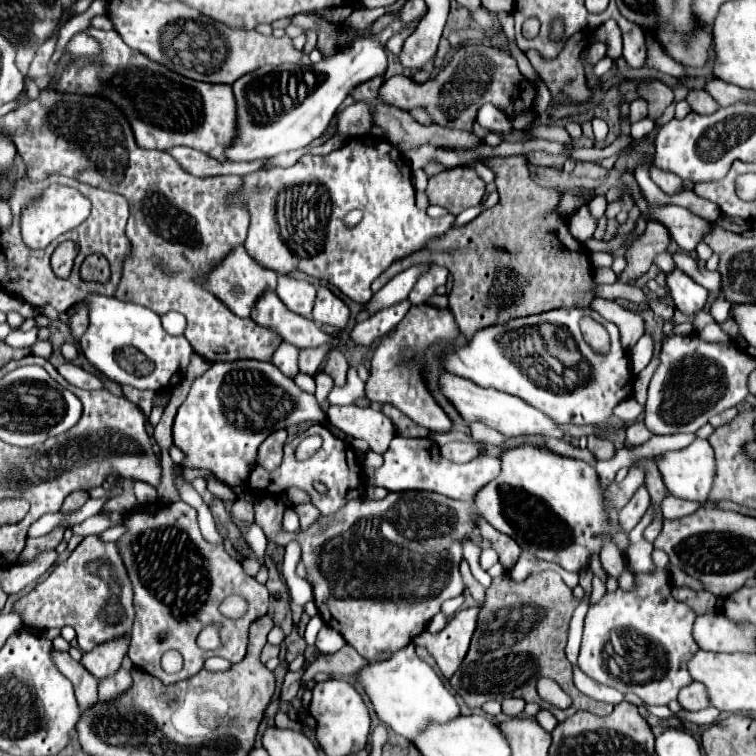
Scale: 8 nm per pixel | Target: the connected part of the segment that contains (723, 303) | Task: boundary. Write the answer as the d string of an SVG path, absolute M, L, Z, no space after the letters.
M721 297L717 298L711 304L710 312L718 324L724 322L727 319L731 305L732 304L729 301Z

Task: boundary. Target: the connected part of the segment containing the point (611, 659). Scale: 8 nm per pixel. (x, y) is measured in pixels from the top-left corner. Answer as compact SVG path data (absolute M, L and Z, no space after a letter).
M663 571L639 577L633 591L617 589L587 611L579 667L597 683L635 693L649 705L667 705L677 699L679 689L693 679L687 673L687 661L699 651L693 639L695 611L671 597L671 585Z

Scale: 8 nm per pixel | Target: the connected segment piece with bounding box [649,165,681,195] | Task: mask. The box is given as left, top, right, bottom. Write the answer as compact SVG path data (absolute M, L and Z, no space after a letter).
M651 165L651 167L649 167L649 175L651 175L651 179L653 179L665 193L673 195L673 193L681 191L681 179L675 177L675 173L665 173L663 169Z

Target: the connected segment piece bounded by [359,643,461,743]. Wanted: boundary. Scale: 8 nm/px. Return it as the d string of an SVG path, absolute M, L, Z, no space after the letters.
M415 645L399 649L391 659L377 661L359 671L359 681L365 687L377 717L385 727L403 735L413 743L415 737L431 723L447 723L461 715L455 695L443 685L439 675L415 655Z

